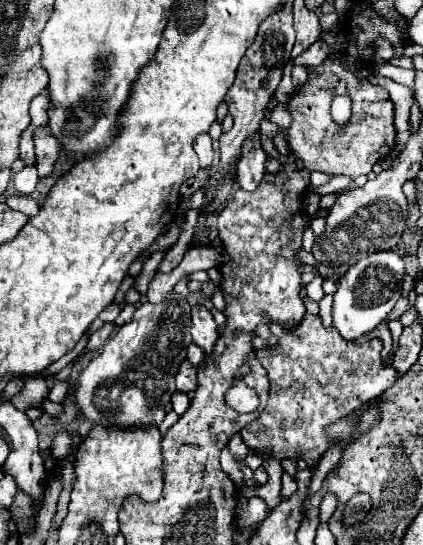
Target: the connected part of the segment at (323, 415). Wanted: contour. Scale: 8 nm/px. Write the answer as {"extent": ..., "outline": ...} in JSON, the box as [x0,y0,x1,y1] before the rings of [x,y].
{"extent":[240,315,398,467],"outline":[[[304,315],[302,323],[288,331],[270,351],[256,351],[260,363],[268,371],[270,401],[266,409],[248,423],[240,435],[246,445],[260,453],[270,447],[276,459],[302,457],[308,467],[314,467],[328,449],[324,441],[324,425],[364,409],[372,397],[384,393],[398,379],[392,365],[384,365],[382,341],[370,339],[365,343],[346,343],[336,329],[324,329],[320,317]]]}

